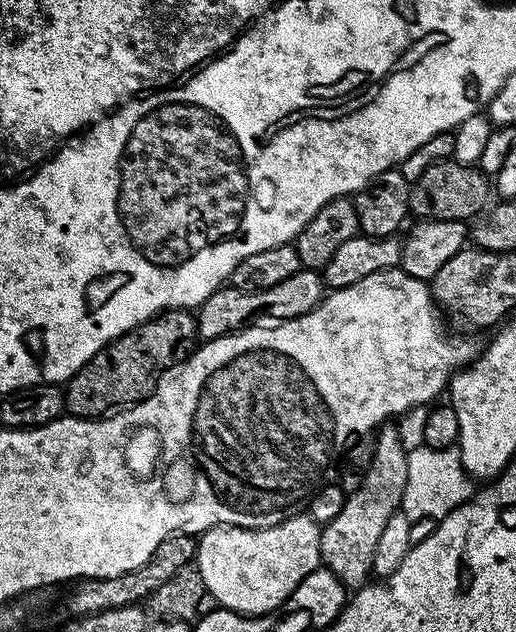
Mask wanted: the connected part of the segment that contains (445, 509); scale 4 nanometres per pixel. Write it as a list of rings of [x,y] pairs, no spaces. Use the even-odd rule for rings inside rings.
[[[423,444],[419,449],[408,452],[407,466],[409,475],[405,479],[401,511],[413,523],[419,523],[426,517],[444,517],[459,505],[464,505],[473,492],[472,482],[463,469],[463,460],[459,458],[458,448],[430,449],[428,445]]]

